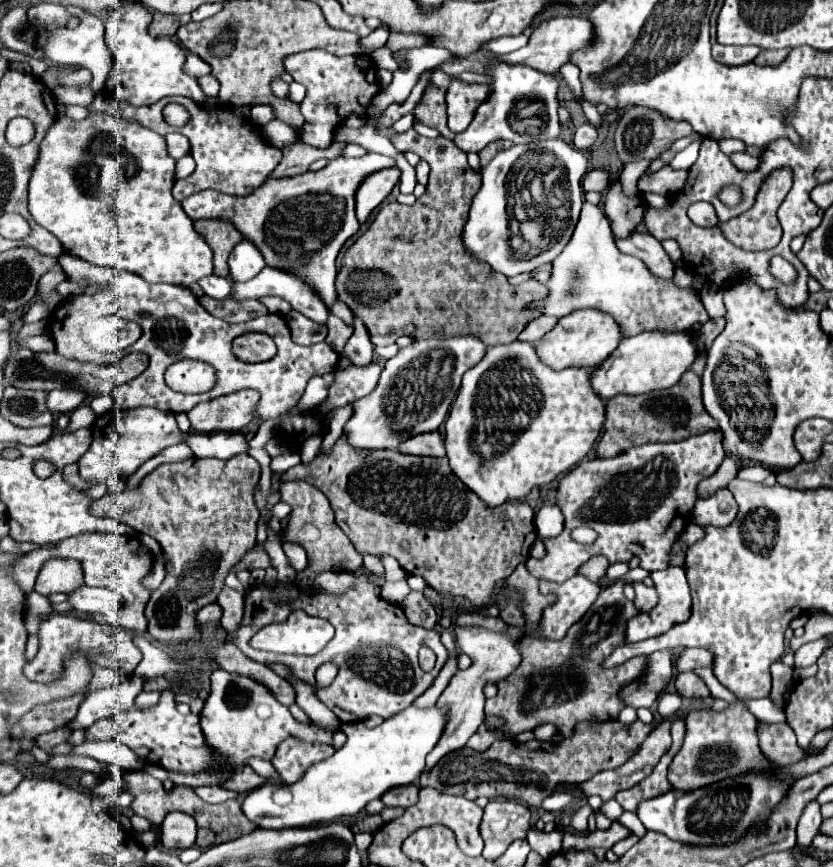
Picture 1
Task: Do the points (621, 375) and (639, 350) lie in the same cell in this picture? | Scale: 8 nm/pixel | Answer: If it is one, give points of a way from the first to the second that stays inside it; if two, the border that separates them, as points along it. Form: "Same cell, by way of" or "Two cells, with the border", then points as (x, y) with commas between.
Same cell, by way of (635, 365)

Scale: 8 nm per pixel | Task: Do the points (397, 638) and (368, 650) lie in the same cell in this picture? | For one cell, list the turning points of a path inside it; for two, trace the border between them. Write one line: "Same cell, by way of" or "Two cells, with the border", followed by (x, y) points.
Same cell, by way of (382, 643)

